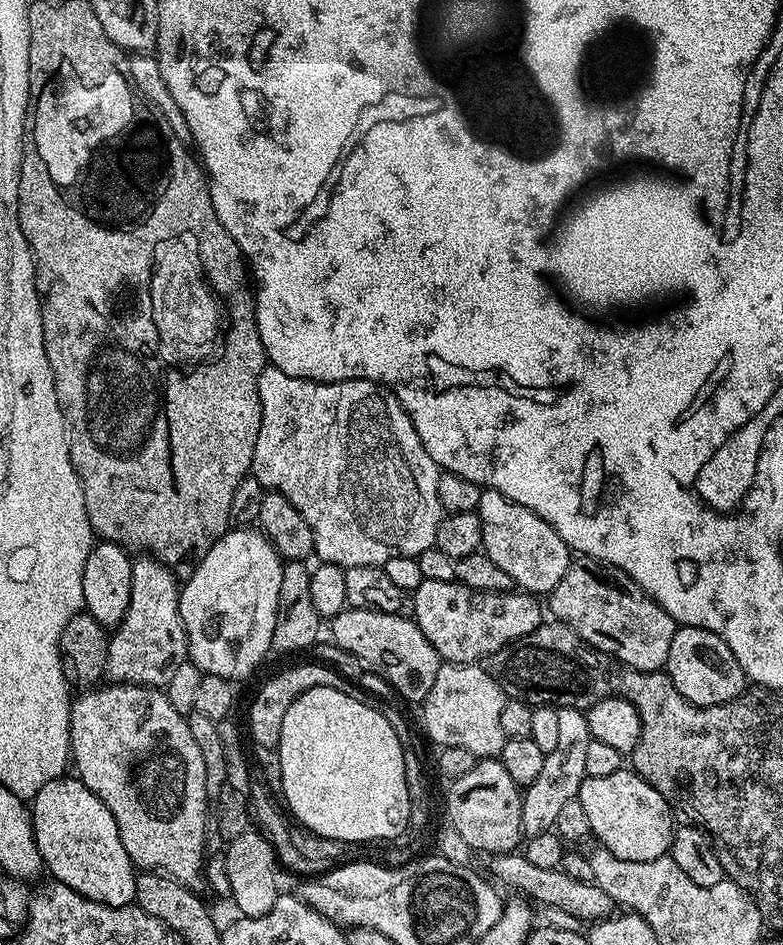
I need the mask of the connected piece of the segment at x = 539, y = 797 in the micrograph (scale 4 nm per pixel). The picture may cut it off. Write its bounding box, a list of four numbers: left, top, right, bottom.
[522,708,593,837]

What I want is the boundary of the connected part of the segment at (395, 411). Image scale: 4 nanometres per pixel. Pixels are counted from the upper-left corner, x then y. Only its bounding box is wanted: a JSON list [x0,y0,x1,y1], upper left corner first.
[251,366,442,568]

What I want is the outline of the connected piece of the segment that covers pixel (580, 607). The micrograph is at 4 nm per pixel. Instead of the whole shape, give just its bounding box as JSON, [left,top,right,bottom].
[550,558,677,672]

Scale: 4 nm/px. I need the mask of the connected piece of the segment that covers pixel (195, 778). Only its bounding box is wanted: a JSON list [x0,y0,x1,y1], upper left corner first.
[68,682,210,890]

